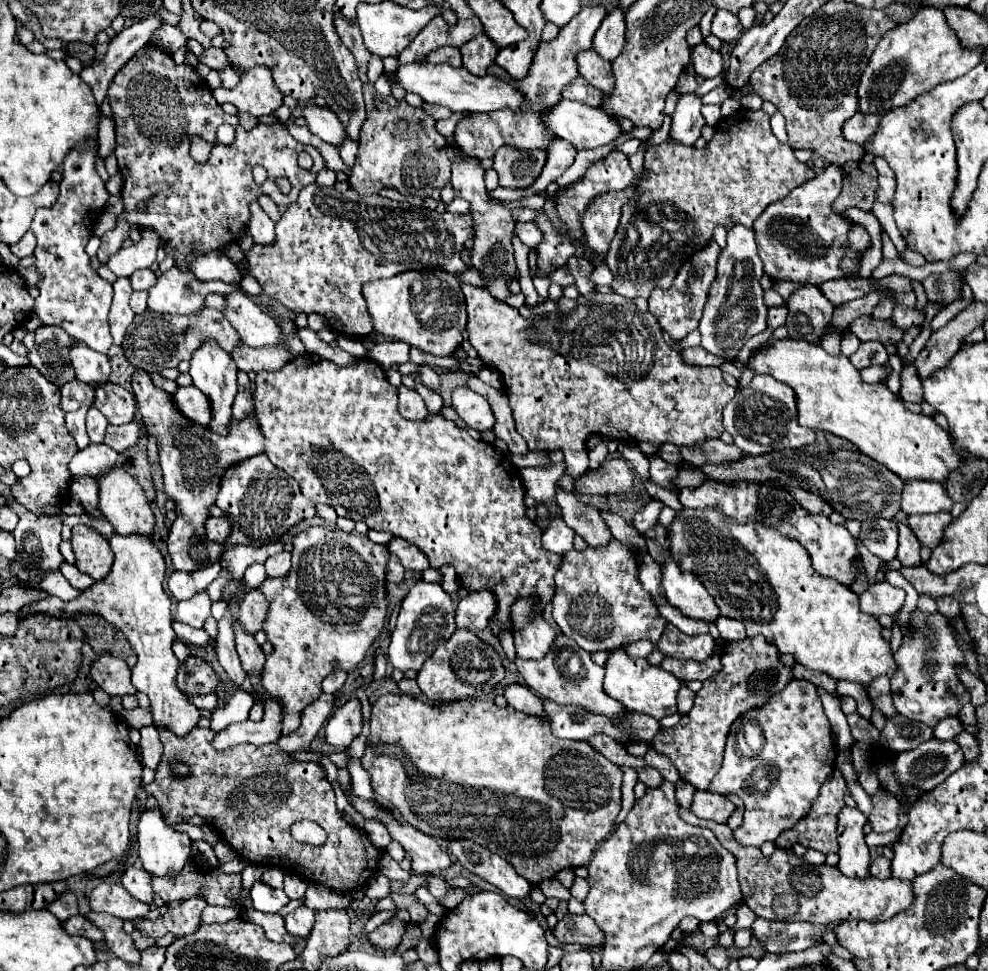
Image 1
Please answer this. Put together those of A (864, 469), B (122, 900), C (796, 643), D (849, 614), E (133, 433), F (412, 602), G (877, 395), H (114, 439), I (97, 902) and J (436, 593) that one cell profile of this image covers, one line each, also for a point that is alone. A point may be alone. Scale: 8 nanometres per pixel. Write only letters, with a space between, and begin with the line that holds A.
A
B I
C D
E H
F J
G

